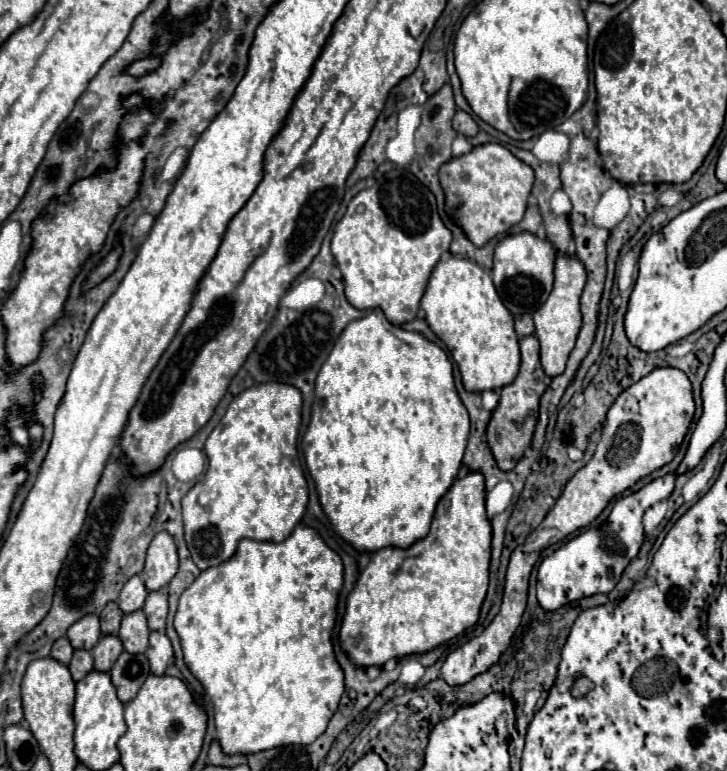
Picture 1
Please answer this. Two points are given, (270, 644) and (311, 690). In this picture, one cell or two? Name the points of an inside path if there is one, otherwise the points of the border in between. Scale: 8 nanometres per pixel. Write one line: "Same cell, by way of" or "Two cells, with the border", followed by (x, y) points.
Same cell, by way of (276, 654), (305, 683)

